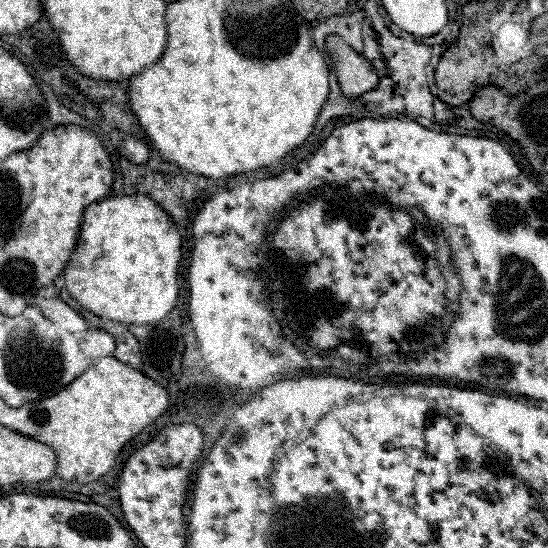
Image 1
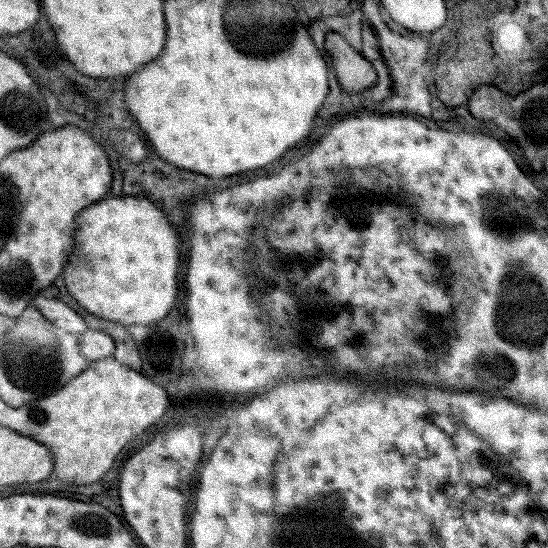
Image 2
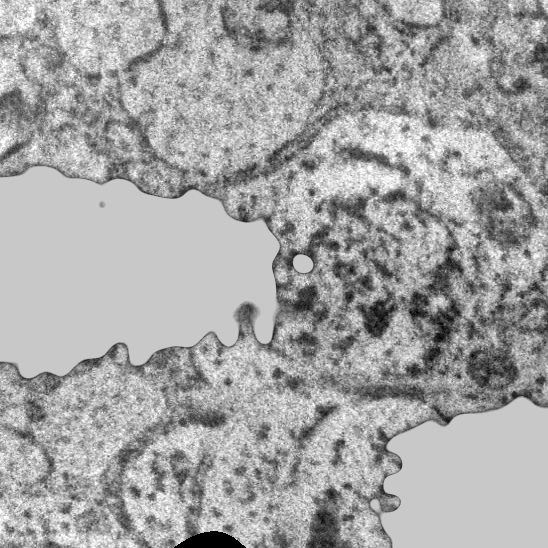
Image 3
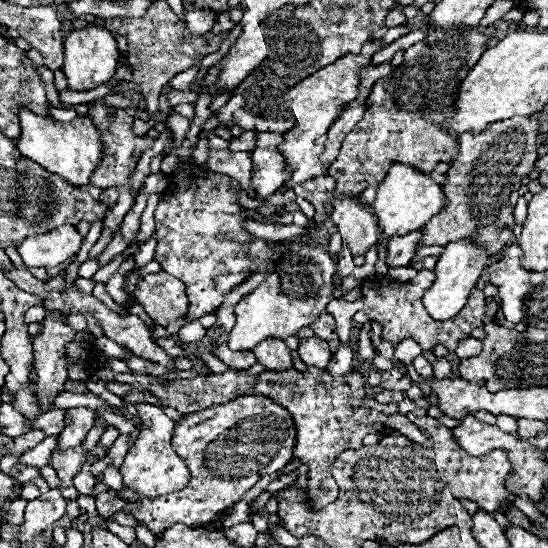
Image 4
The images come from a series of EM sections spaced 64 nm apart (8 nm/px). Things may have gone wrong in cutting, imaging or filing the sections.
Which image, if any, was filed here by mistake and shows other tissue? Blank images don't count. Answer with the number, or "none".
4

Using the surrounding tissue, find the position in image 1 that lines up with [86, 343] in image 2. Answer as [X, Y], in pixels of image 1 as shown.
[86, 343]

